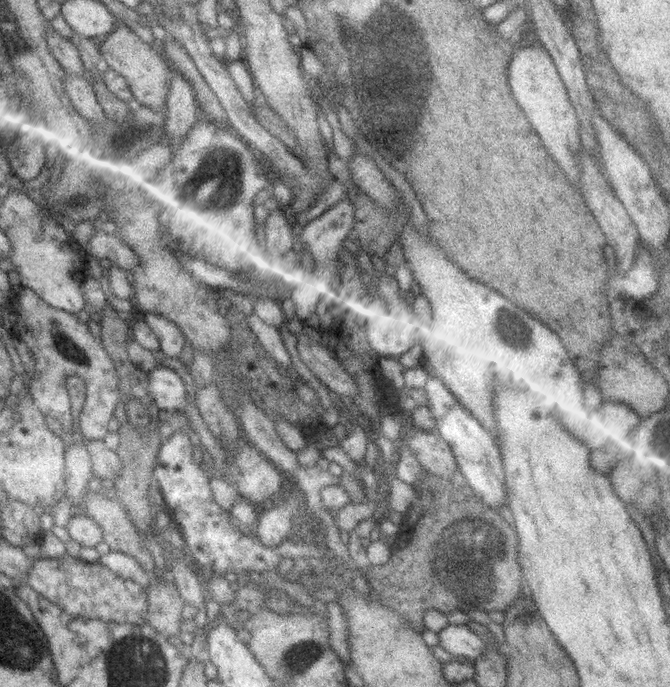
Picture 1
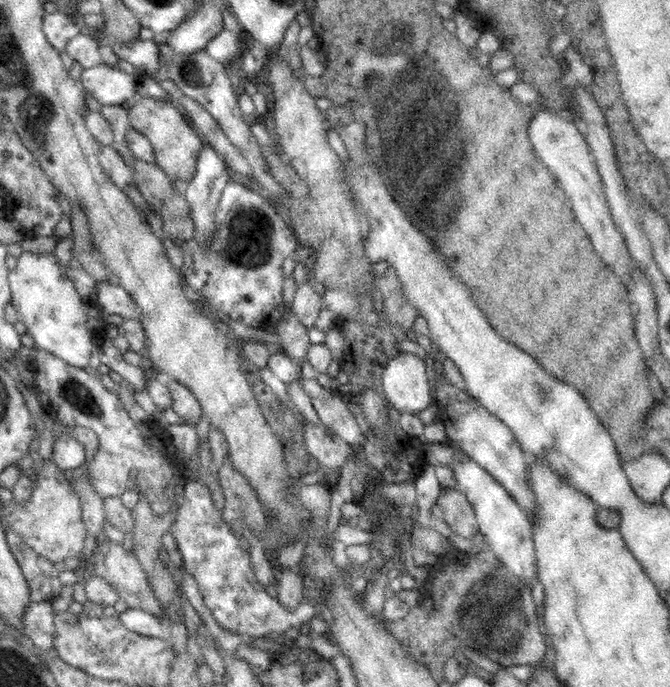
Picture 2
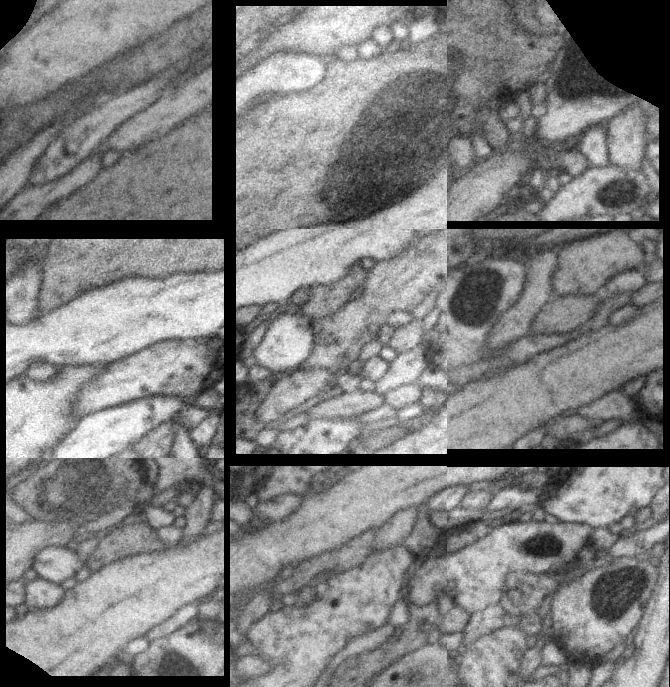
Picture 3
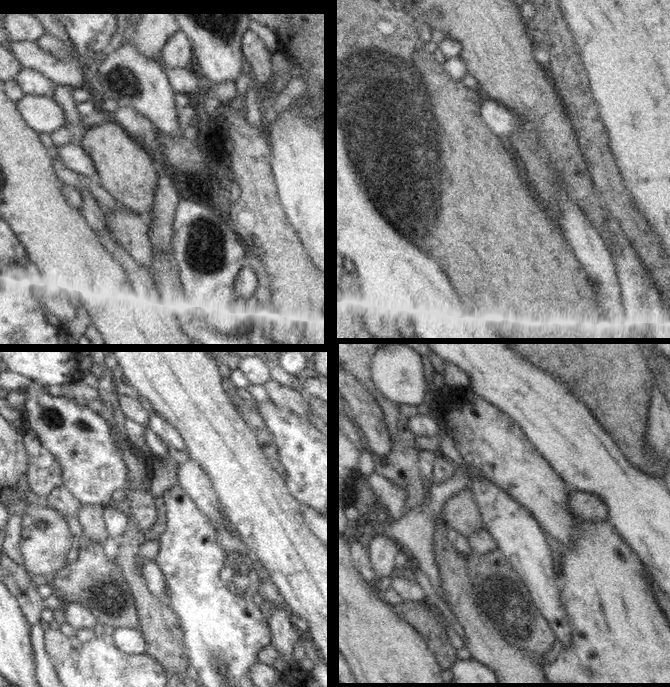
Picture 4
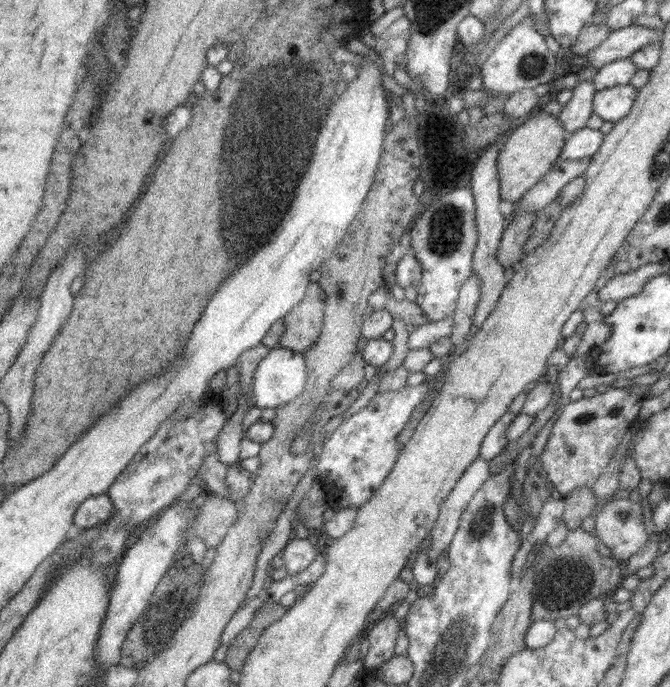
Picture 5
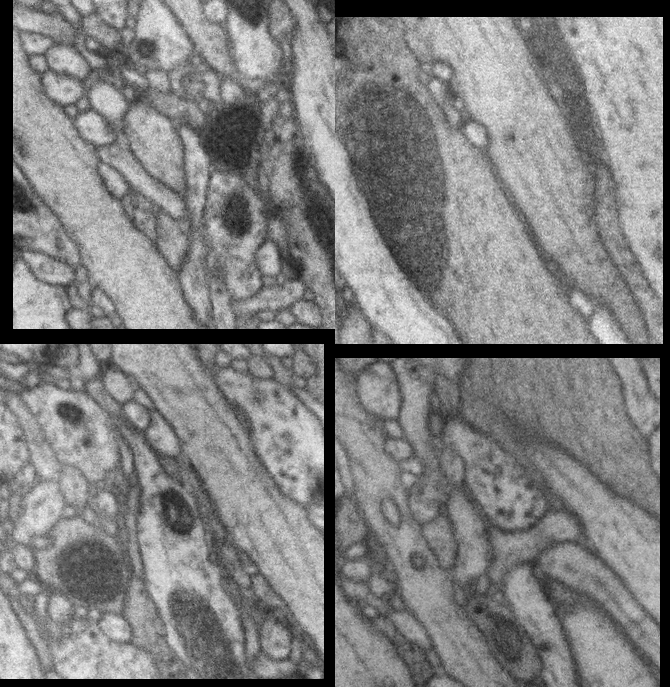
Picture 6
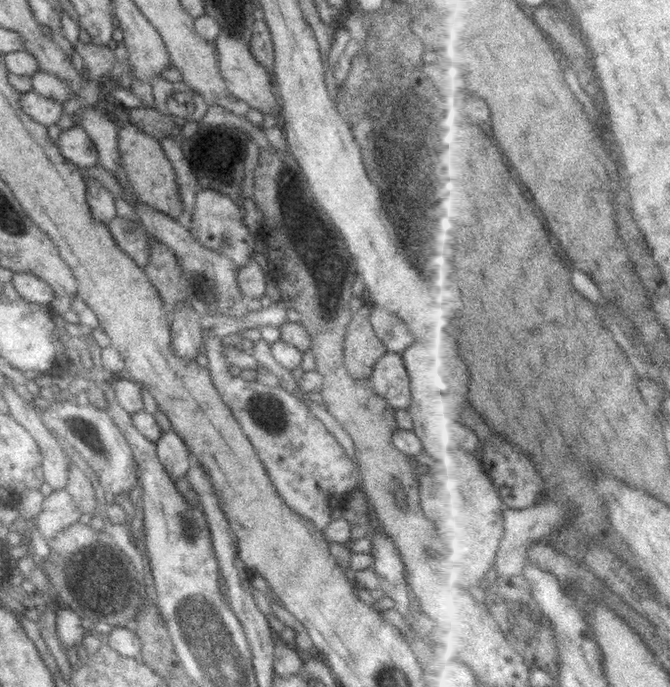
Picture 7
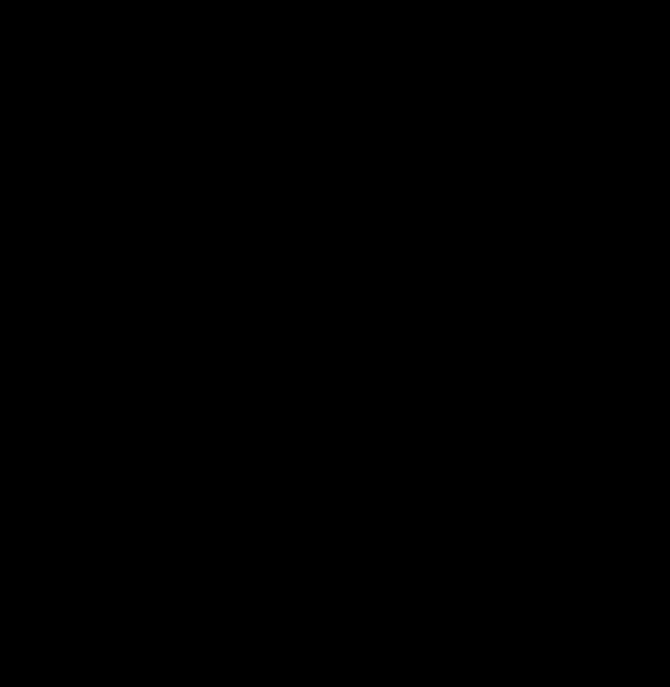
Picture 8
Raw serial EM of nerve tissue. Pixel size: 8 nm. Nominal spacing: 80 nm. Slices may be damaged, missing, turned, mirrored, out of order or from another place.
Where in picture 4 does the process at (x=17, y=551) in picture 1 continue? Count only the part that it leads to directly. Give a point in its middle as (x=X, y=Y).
(x=46, y=677)

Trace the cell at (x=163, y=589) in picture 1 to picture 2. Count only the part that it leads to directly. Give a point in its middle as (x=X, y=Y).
(x=183, y=679)

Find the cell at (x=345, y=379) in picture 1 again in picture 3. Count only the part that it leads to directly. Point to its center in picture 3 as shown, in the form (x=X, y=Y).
(x=353, y=405)

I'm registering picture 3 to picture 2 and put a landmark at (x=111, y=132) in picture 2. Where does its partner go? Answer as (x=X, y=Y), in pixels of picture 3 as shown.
(x=649, y=286)

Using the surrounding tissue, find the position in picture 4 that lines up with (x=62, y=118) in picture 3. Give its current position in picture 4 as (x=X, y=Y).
(x=663, y=276)

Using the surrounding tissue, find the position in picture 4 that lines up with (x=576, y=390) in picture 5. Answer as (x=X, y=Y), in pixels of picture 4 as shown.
(x=91, y=398)

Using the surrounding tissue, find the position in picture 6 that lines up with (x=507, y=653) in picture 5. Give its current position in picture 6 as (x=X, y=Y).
(x=150, y=645)

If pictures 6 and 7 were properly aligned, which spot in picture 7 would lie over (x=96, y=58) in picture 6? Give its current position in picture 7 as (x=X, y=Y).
(x=84, y=79)

